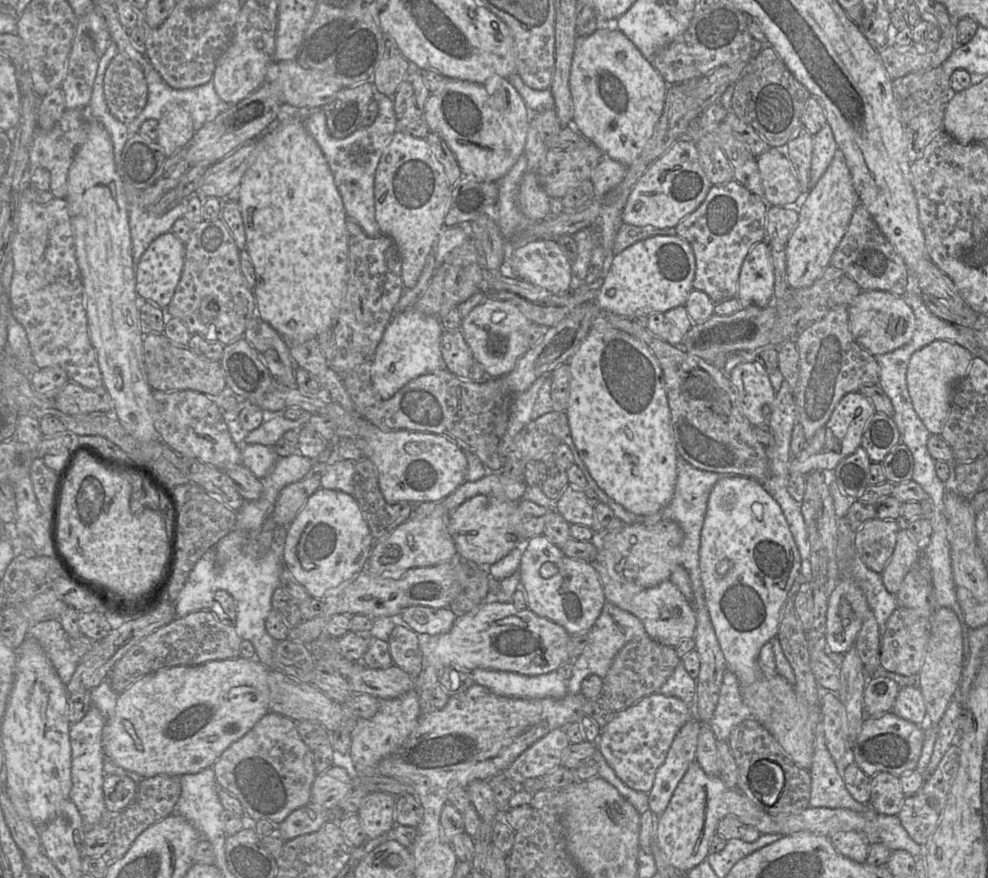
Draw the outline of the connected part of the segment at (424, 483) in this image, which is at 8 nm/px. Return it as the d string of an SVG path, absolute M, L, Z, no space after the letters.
M330 366L317 380L321 390L327 391L333 401L341 404L356 419L360 437L365 441L365 458L371 460L377 468L379 488L387 503L439 502L466 481L466 455L455 441L430 432L383 431L357 413L343 378Z

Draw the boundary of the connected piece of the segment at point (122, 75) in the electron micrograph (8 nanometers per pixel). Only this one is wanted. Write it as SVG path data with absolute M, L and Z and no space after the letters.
M117 53L106 69L103 91L109 112L129 125L147 103L148 86L142 65Z

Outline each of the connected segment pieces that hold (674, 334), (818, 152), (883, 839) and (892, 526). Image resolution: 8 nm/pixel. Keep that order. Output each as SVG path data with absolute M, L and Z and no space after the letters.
M685 305L648 316L646 329L654 336L679 346L692 327Z
M828 123L818 133L813 135L812 141L813 153L810 169L810 189L816 185L827 170L838 149L832 129Z
M877 814L876 818L880 842L887 848L891 851L908 851L914 857L919 857L923 854L925 847L922 847L913 841L908 832L902 826L897 815L888 816Z
M867 520L854 534L854 547L868 568L882 573L894 552L900 531L897 520Z

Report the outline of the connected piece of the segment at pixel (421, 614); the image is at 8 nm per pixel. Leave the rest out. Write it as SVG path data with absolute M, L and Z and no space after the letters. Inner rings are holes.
M410 606L401 611L398 619L417 634L435 636L448 632L457 617L450 608Z

